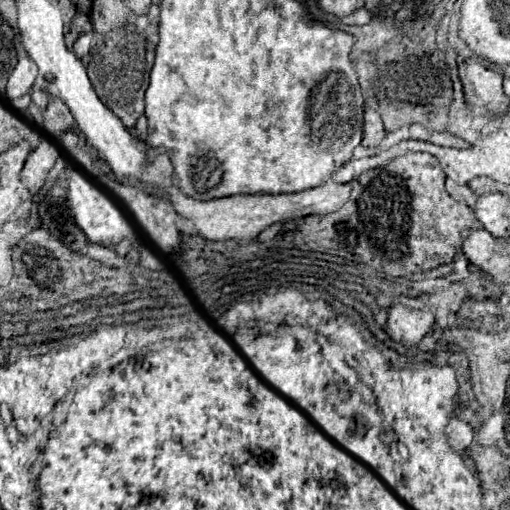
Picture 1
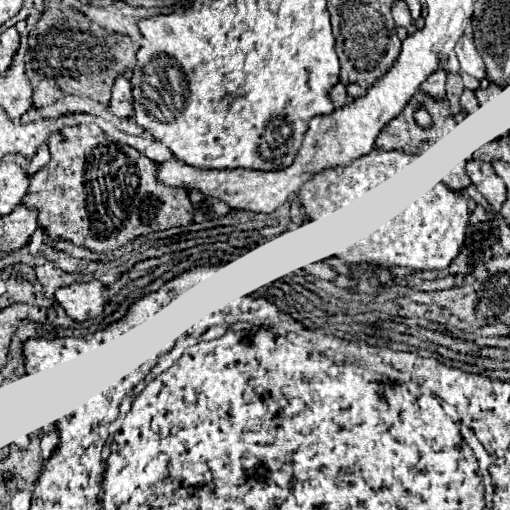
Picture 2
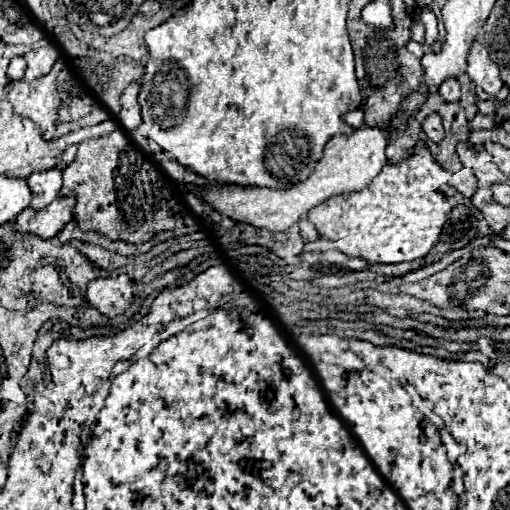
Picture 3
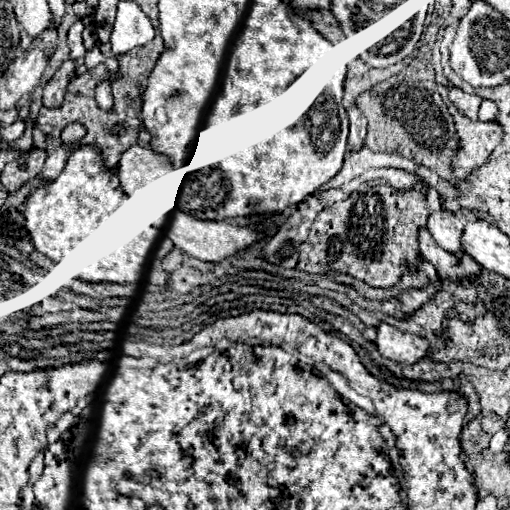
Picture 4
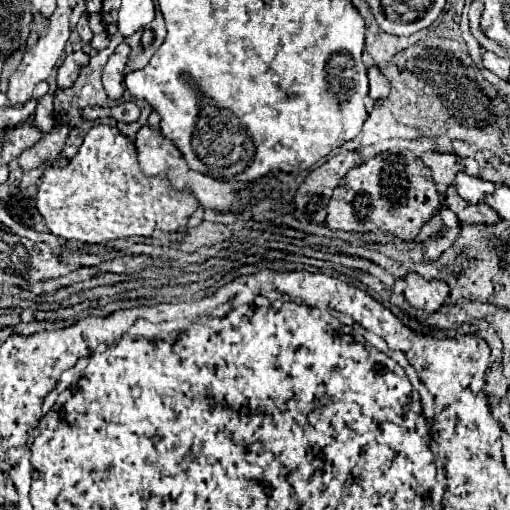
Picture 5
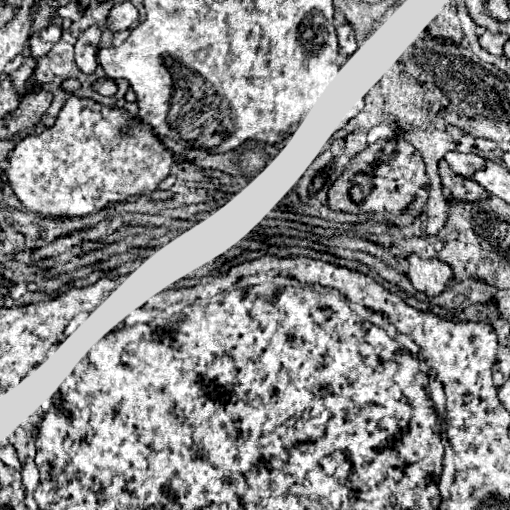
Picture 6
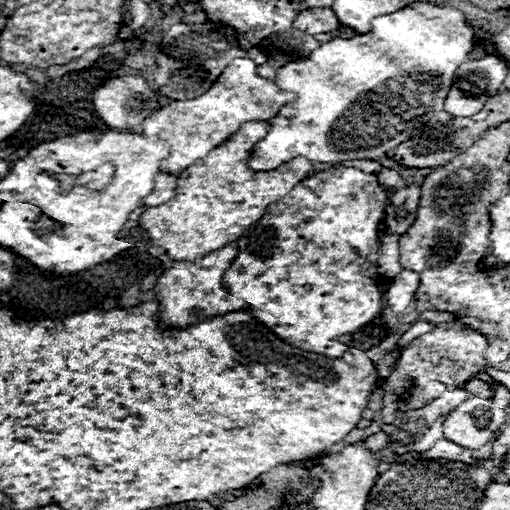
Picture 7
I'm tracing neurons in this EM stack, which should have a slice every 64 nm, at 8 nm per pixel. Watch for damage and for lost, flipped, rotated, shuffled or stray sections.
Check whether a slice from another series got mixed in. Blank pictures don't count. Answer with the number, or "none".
7

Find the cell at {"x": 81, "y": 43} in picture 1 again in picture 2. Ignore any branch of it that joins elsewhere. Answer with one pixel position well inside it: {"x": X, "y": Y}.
{"x": 400, "y": 15}

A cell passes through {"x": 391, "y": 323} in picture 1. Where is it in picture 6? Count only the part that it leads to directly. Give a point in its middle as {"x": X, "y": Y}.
{"x": 431, "y": 278}

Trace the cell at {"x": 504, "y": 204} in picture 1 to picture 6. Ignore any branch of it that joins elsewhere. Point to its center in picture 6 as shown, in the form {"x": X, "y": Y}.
{"x": 466, "y": 165}

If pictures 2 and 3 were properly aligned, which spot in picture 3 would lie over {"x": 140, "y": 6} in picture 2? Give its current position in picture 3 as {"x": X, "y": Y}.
{"x": 148, "y": 19}

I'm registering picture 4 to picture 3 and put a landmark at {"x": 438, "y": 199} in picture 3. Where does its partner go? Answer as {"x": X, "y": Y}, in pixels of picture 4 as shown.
{"x": 37, "y": 204}

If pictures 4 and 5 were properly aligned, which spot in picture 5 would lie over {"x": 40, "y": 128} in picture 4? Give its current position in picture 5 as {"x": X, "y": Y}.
{"x": 53, "y": 116}

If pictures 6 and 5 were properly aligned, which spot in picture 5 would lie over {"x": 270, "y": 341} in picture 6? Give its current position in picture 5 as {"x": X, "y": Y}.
{"x": 272, "y": 353}

